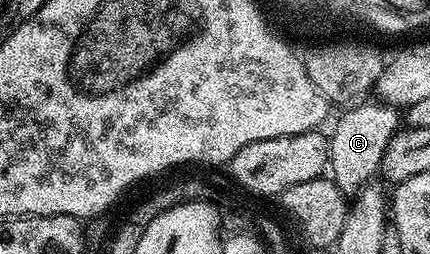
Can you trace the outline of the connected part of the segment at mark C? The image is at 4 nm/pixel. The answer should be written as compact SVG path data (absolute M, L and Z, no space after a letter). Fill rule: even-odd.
M383 102L375 103L357 103L352 106L357 106L357 108L350 109L337 122L336 129L330 132L328 145L330 178L336 183L338 190L348 198L355 197L356 193L371 181L368 179L380 172L380 162L384 157L384 150L402 124L402 116L397 109Z

